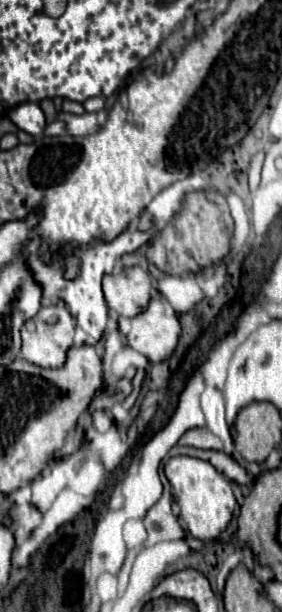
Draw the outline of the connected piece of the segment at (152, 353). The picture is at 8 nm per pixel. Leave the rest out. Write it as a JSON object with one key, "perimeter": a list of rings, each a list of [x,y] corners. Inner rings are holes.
{"perimeter":[[[154,295],[148,309],[140,315],[136,315],[132,319],[132,329],[128,333],[128,345],[140,353],[144,353],[152,363],[162,363],[168,361],[178,345],[180,339],[180,321],[176,317],[176,313],[164,303],[164,299],[160,295]]]}

